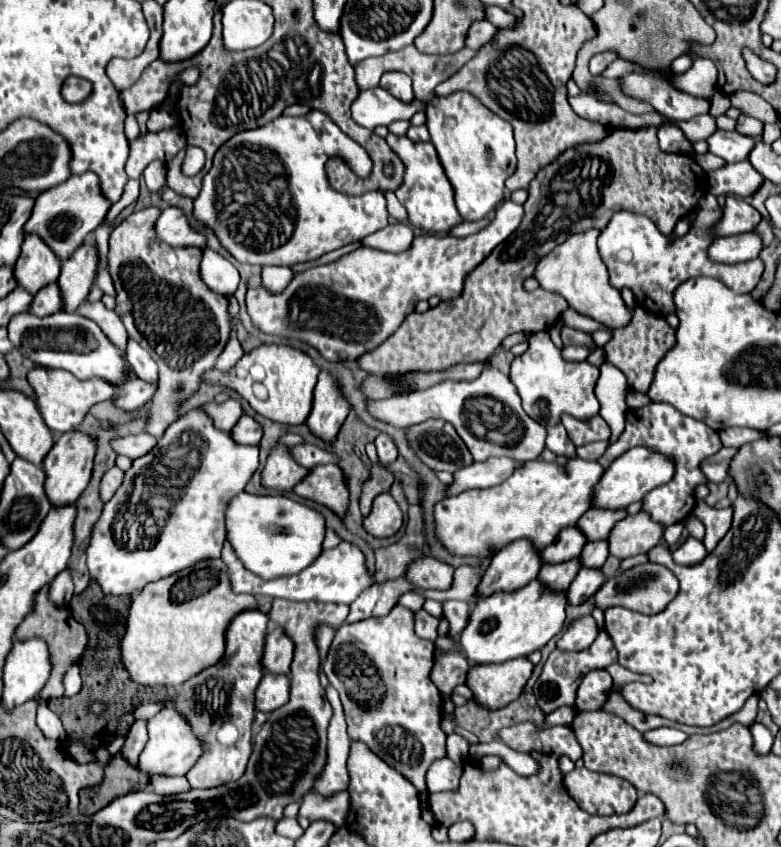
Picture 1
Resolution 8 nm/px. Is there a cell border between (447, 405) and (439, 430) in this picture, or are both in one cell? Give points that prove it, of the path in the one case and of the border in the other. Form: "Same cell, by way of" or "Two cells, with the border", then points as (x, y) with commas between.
Two cells, with the border (403, 431), (408, 426), (426, 421), (428, 418), (444, 419), (455, 428), (457, 435), (461, 437), (467, 449), (471, 452), (474, 462)

